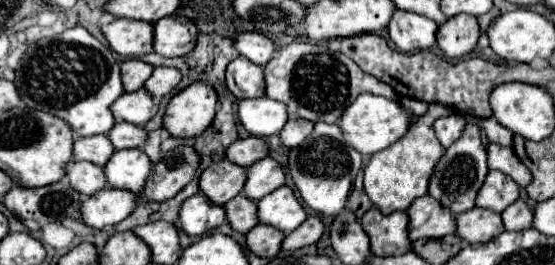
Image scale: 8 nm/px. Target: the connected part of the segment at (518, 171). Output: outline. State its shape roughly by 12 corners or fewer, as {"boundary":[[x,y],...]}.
{"boundary":[[487,142],[489,168],[509,174],[519,186],[531,182],[531,172],[511,146]]}

